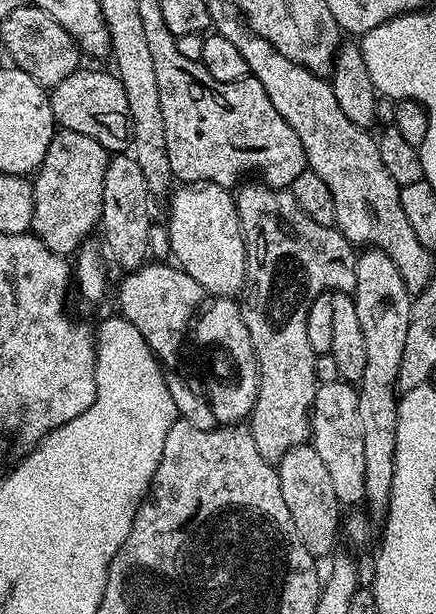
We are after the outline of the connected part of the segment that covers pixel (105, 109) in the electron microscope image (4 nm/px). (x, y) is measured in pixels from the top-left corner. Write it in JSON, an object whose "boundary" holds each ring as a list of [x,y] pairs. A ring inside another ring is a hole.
{"boundary":[[[77,70],[62,78],[56,88],[51,89],[52,113],[60,128],[68,128],[78,134],[86,134],[86,138],[94,138],[110,154],[120,154],[129,147],[132,135],[132,120],[130,106],[127,104],[126,91],[119,77],[108,72],[84,72]]]}

